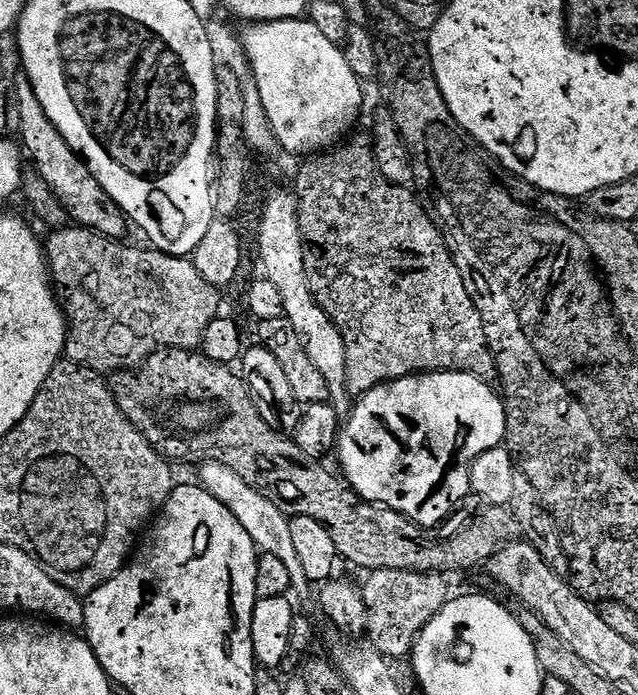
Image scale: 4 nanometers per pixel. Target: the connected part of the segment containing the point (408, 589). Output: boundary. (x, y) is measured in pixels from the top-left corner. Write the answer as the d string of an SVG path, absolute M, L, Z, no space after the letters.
M374 570L368 572L368 581L362 584L366 618L368 619L367 639L389 661L396 662L399 656L407 657L416 640L420 637L422 629L430 623L442 610L442 606L448 603L450 593L448 584L443 575L438 572L411 572L410 570Z

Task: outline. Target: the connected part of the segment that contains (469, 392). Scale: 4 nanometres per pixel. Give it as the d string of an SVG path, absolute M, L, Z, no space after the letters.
M439 371L419 376L403 376L402 379L392 380L389 384L380 384L366 395L359 397L355 401L350 415L343 421L340 439L336 442L334 452L335 455L340 455L340 468L344 471L345 476L343 479L350 485L351 491L359 496L365 504L379 504L382 508L400 512L407 520L413 520L418 527L432 530L443 524L461 504L469 499L472 492L473 462L486 450L501 447L505 443L507 435L508 427L506 426L504 402L495 387L487 385L486 382L468 372Z

